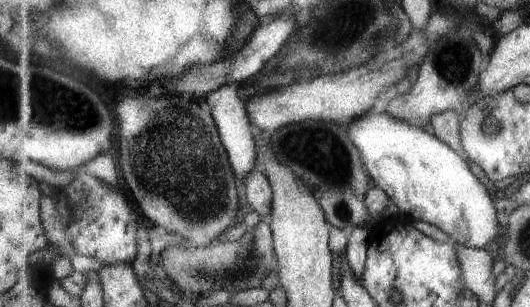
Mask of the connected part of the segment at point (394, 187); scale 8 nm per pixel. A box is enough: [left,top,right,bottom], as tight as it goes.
[350,111,500,249]

